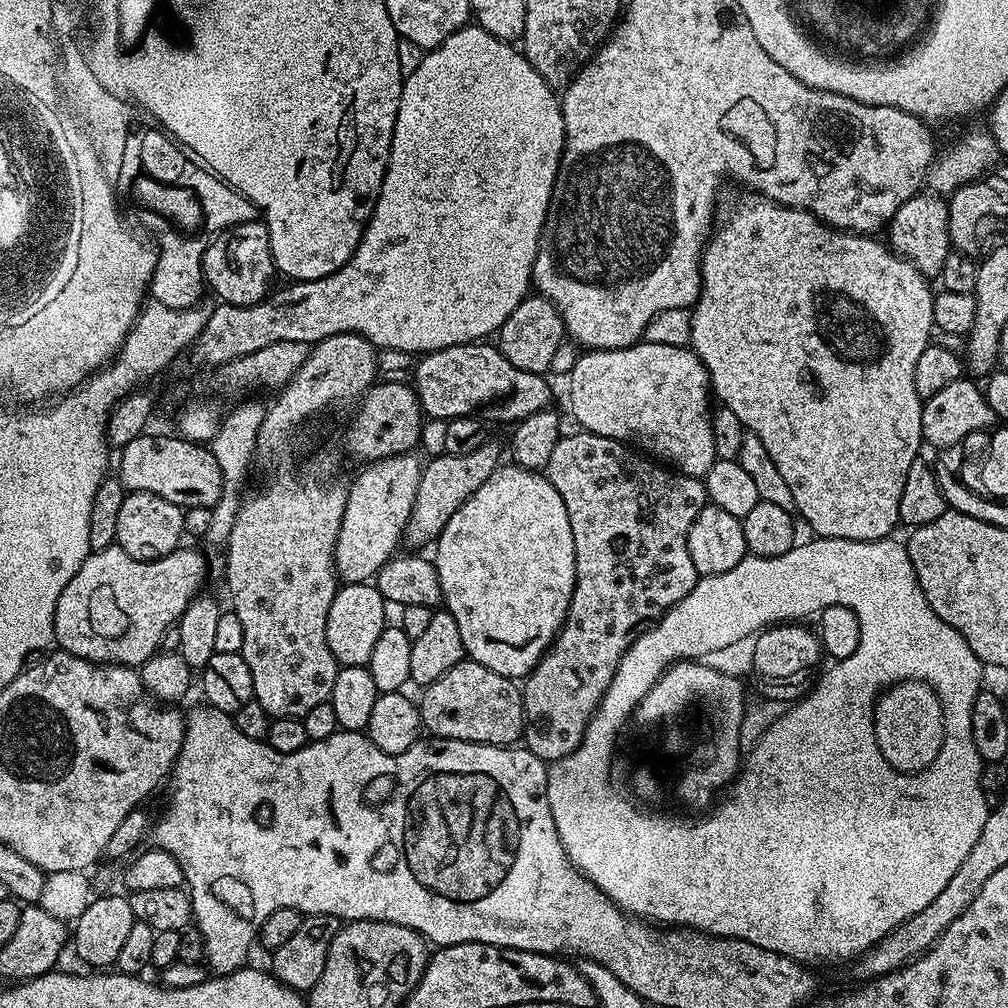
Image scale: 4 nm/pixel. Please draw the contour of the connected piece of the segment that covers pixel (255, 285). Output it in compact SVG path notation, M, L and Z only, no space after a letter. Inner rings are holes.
M253 218L245 224L231 225L230 230L213 236L209 242L202 258L202 270L205 285L217 301L234 306L250 306L273 291L272 276L277 275L277 270L272 263L272 243L268 237L270 228L267 223L259 224L258 220Z

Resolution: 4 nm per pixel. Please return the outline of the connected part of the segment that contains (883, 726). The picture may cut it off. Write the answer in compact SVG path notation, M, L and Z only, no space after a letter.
M906 680L887 689L878 705L877 731L888 759L908 772L921 772L930 767L944 741L944 705L934 690L921 680Z

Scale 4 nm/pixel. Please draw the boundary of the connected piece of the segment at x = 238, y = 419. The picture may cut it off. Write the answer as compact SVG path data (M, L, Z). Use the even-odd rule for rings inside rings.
M246 400L234 407L230 414L228 413L221 419L220 428L215 434L215 438L210 442L210 447L214 458L218 461L218 466L222 469L223 474L223 492L222 498L211 508L211 518L209 529L203 536L205 543L214 546L223 547L227 545L229 536L234 530L235 519L238 516L240 502L244 490L244 478L248 468L255 459L258 430L261 429L262 421L265 417L267 405L258 400Z

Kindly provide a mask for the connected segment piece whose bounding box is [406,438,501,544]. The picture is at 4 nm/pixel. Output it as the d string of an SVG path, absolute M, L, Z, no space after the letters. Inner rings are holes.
M492 438L485 439L484 444L470 454L431 457L427 461L429 464L425 463L420 473L414 506L406 529L407 543L424 544L428 539L429 543L439 536L446 522L450 522L454 510L458 510L458 506L462 506L462 502L468 500L470 494L474 494L474 490L478 490L478 486L482 486L482 482L486 482L486 478L490 478L490 474L496 471L501 463L499 460L500 444Z

